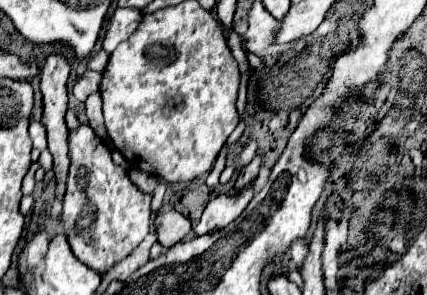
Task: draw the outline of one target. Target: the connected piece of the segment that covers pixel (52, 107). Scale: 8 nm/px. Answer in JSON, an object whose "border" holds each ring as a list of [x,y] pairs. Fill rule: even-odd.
{"border":[[[52,55],[46,59],[44,69],[42,69],[42,101],[44,101],[44,111],[42,111],[42,125],[48,131],[48,151],[54,157],[54,173],[58,177],[58,195],[64,193],[64,179],[66,179],[66,171],[68,171],[68,127],[66,127],[66,111],[68,111],[68,89],[66,89],[66,81],[70,75],[70,65],[58,57]]]}

